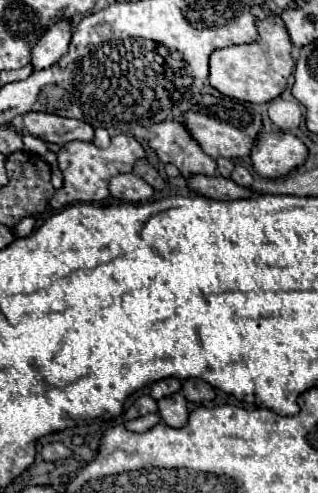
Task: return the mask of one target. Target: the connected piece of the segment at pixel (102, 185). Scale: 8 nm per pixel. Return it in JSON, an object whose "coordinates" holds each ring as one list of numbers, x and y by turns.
{"coordinates":[[114,135,110,147,106,147,106,149,100,149,94,143,82,143,82,141,72,141,72,143,64,145,58,153,58,167,64,173,64,187,60,191,56,191,50,205,60,211,66,205,76,203,76,201,88,203,88,201,108,199,110,177,132,171,134,161,144,155,146,155,144,147,134,137,128,137,128,135]]}

